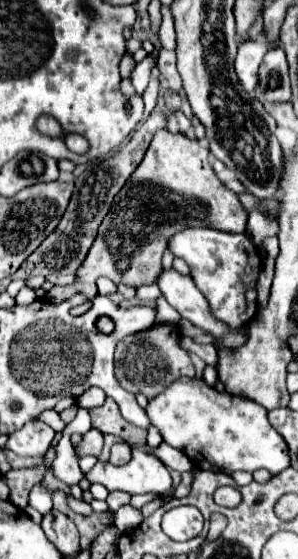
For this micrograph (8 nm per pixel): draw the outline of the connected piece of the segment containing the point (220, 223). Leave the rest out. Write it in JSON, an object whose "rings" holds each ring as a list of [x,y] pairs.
{"rings":[[[168,129],[156,131],[142,163],[132,173],[132,177],[126,181],[122,191],[116,195],[110,213],[104,217],[98,237],[96,237],[94,245],[90,247],[90,253],[84,259],[82,267],[78,269],[78,277],[80,277],[78,283],[66,285],[66,287],[52,287],[48,291],[48,299],[54,303],[62,303],[76,293],[84,295],[84,291],[88,291],[90,285],[96,289],[98,277],[110,277],[114,283],[126,283],[132,287],[154,283],[154,279],[158,279],[162,273],[160,261],[162,261],[162,253],[168,245],[168,239],[186,227],[214,227],[214,229],[220,229],[226,233],[246,233],[248,213],[242,207],[242,203],[238,201],[236,193],[226,189],[222,185],[222,181],[214,175],[214,171],[208,163],[208,155],[210,155],[210,151],[206,147],[200,147],[200,143],[196,139],[188,139],[182,133],[174,135]]]}

